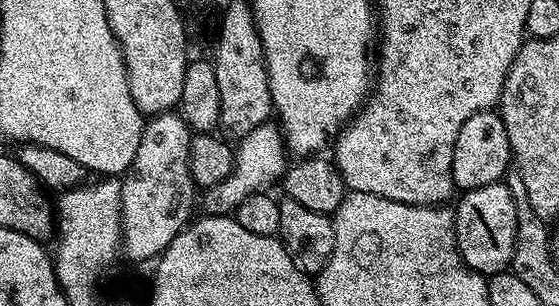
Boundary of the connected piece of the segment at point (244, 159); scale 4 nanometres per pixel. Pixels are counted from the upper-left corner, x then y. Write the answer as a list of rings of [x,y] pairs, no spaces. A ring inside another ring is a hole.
[[[270,120],[260,123],[237,143],[234,151],[234,171],[228,176],[224,176],[224,180],[220,180],[220,184],[205,187],[203,194],[206,195],[203,198],[201,195],[200,198],[201,209],[203,206],[206,214],[233,215],[235,208],[244,204],[244,200],[248,200],[248,196],[265,194],[271,188],[277,187],[282,181],[282,175],[285,174],[287,165],[288,151],[281,129]]]

